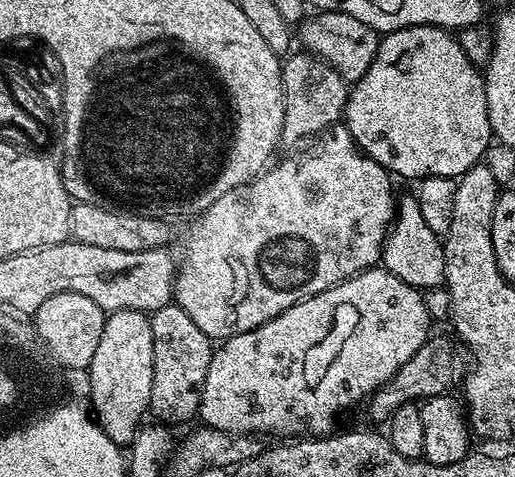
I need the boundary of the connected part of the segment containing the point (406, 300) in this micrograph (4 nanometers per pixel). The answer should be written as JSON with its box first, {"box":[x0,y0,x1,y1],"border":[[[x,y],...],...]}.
{"box":[197,265,432,437],"border":[[[379,265],[360,271],[352,279],[346,279],[344,283],[335,283],[329,289],[285,309],[273,321],[265,321],[265,325],[261,325],[257,329],[249,329],[249,333],[237,333],[233,337],[222,340],[211,352],[209,369],[205,373],[205,385],[197,412],[198,418],[208,427],[228,431],[234,435],[322,437],[332,434],[334,427],[331,426],[334,425],[335,418],[346,407],[351,407],[354,403],[359,402],[362,404],[376,387],[385,385],[385,381],[389,381],[389,377],[393,377],[393,373],[397,373],[397,369],[401,369],[401,365],[405,365],[405,361],[409,361],[409,357],[413,357],[413,353],[417,353],[417,349],[421,349],[421,345],[429,338],[427,326],[432,326],[432,323],[432,319],[427,316],[425,301],[418,287],[405,285],[405,281],[401,281],[401,277],[393,277],[393,273],[384,271]]]}

